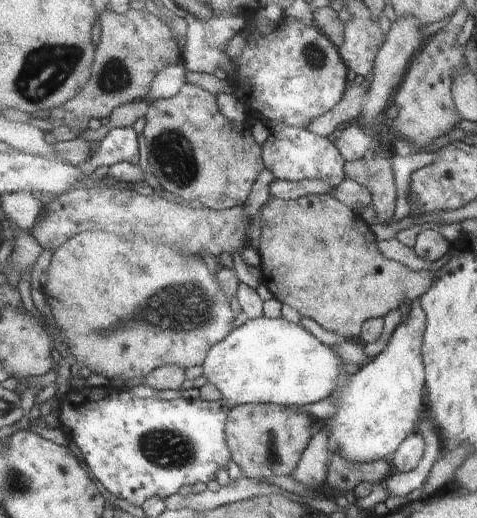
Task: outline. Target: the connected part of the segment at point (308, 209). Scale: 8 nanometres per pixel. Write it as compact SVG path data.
M330 194L326 195L305 195L297 199L288 199L283 201L280 199L271 198L269 203L264 203L260 208L260 235L258 247L256 248L259 254L259 268L264 280L263 284L273 294L273 298L279 300L282 305L288 305L293 308L300 317L306 317L313 320L324 331L336 334L340 339L358 338L360 327L365 320L370 320L376 317L383 317L388 312L400 309L400 306L406 306L412 299L418 299L422 293L425 293L429 286L435 280L434 270L413 271L407 269L406 266L395 263L393 260L386 260L378 250L374 235L369 230L363 219L361 219L354 210L350 210L345 204L336 200Z

